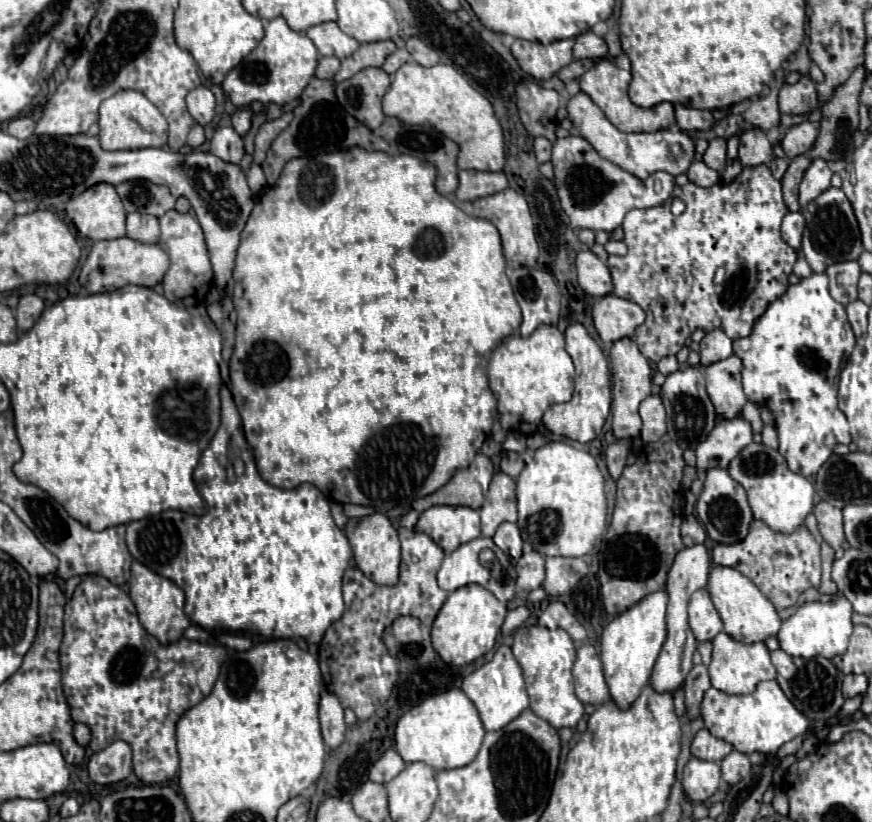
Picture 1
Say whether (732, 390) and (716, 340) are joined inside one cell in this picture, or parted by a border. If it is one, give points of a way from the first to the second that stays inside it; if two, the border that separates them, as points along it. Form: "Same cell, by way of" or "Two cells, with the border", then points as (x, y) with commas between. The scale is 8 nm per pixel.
Two cells, with the border (704, 370), (708, 366), (710, 366), (710, 364), (714, 364), (714, 362), (719, 362), (720, 360), (725, 360), (726, 358), (732, 357), (733, 353)

